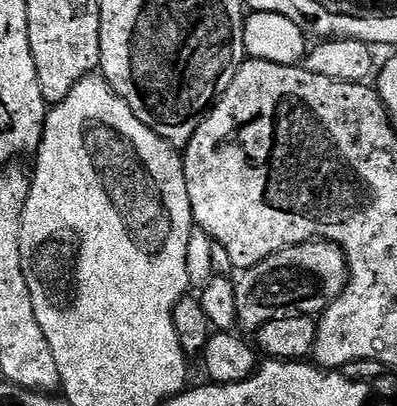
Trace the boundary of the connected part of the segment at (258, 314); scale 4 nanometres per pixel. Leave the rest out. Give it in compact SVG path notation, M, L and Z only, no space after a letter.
M311 240L309 244L280 250L237 277L238 285L233 291L238 305L238 324L254 334L268 322L280 318L321 317L330 303L346 289L347 275L346 256L327 241Z

